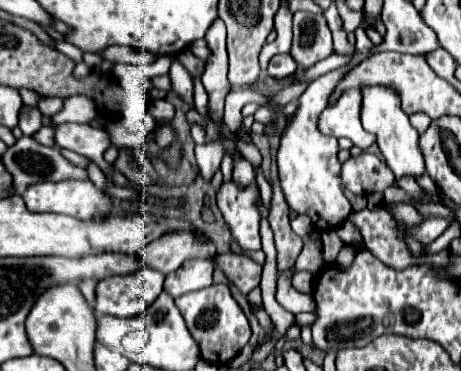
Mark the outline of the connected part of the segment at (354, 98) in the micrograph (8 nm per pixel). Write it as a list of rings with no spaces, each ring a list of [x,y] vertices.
[[[344,89],[344,93],[330,103],[318,117],[318,129],[324,135],[348,137],[356,147],[368,149],[374,143],[374,137],[362,129],[360,123],[360,91]]]

